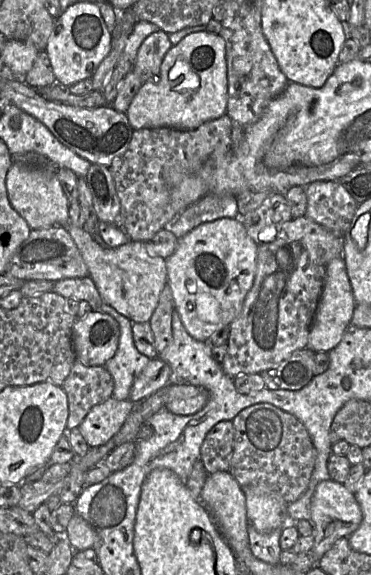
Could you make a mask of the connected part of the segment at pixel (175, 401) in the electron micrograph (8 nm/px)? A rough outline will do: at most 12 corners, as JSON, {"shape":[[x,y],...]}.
{"shape":[[170,384],[164,408],[192,415],[208,402],[206,389]]}

